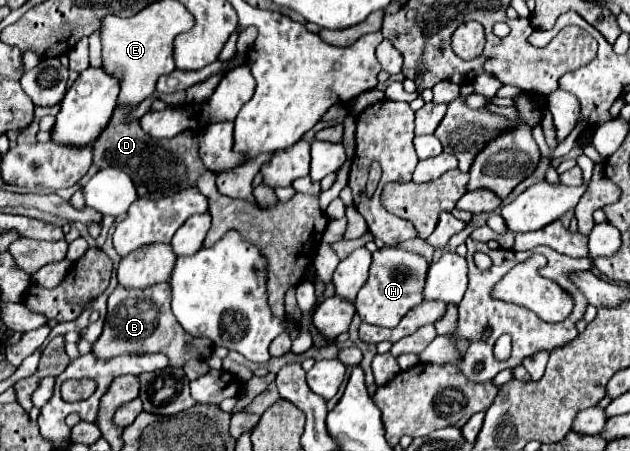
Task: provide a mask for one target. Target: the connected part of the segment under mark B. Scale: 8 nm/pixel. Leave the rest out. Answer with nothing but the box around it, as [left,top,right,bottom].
[92,282,214,366]

